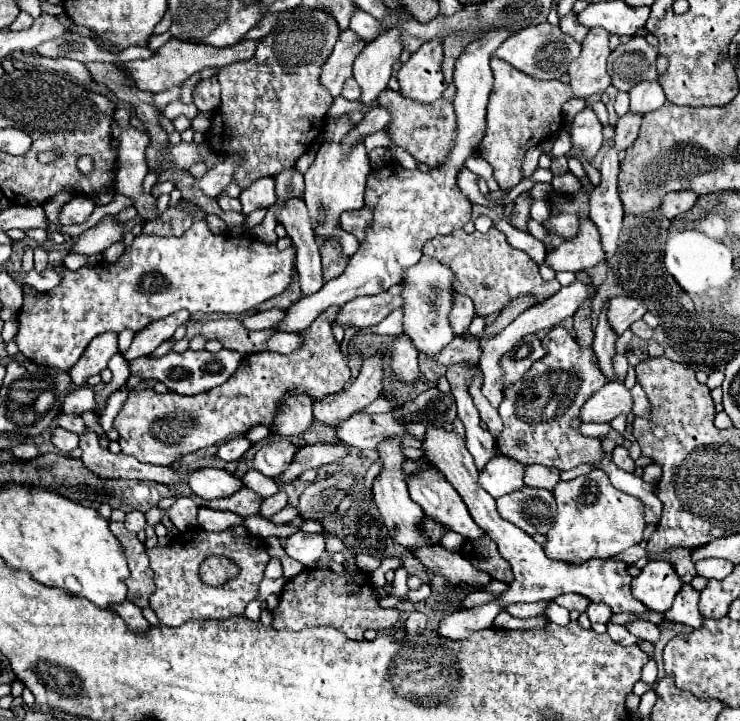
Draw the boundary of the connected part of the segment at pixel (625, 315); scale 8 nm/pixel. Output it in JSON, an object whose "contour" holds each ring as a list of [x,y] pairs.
{"contour":[[[614,297],[608,307],[608,323],[616,335],[622,335],[634,321],[646,313],[644,303],[636,297]]]}

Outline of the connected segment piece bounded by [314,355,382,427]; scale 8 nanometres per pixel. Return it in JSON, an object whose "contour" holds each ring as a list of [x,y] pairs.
{"contour":[[[376,355],[364,361],[360,375],[346,385],[344,391],[328,395],[322,401],[314,403],[314,419],[322,425],[334,427],[336,423],[348,419],[350,415],[362,411],[370,405],[382,389],[382,357]]]}

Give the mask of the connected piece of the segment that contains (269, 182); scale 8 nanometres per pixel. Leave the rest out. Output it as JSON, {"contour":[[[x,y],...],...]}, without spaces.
{"contour":[[[262,177],[254,181],[246,191],[240,193],[242,213],[250,215],[254,209],[268,209],[276,201],[276,183],[274,177]]]}

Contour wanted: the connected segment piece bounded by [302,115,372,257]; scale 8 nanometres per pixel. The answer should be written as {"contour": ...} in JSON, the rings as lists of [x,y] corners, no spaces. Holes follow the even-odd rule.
{"contour":[[[342,115],[336,121],[328,121],[326,123],[324,131],[328,133],[328,139],[320,145],[320,149],[316,153],[316,161],[304,173],[306,189],[304,189],[304,197],[302,197],[306,207],[308,207],[310,221],[312,221],[316,237],[320,237],[320,239],[332,239],[334,237],[334,239],[338,239],[344,257],[352,257],[358,251],[360,243],[358,243],[358,239],[352,233],[348,233],[348,231],[344,231],[340,227],[340,215],[344,211],[356,211],[356,209],[364,207],[366,177],[372,171],[370,161],[368,161],[368,153],[364,149],[364,143],[360,143],[350,155],[344,155],[340,151],[340,139],[344,137],[344,133],[348,133],[348,129],[352,129],[352,123],[348,121],[346,115]],[[320,215],[324,219],[322,223],[318,221]]]}

